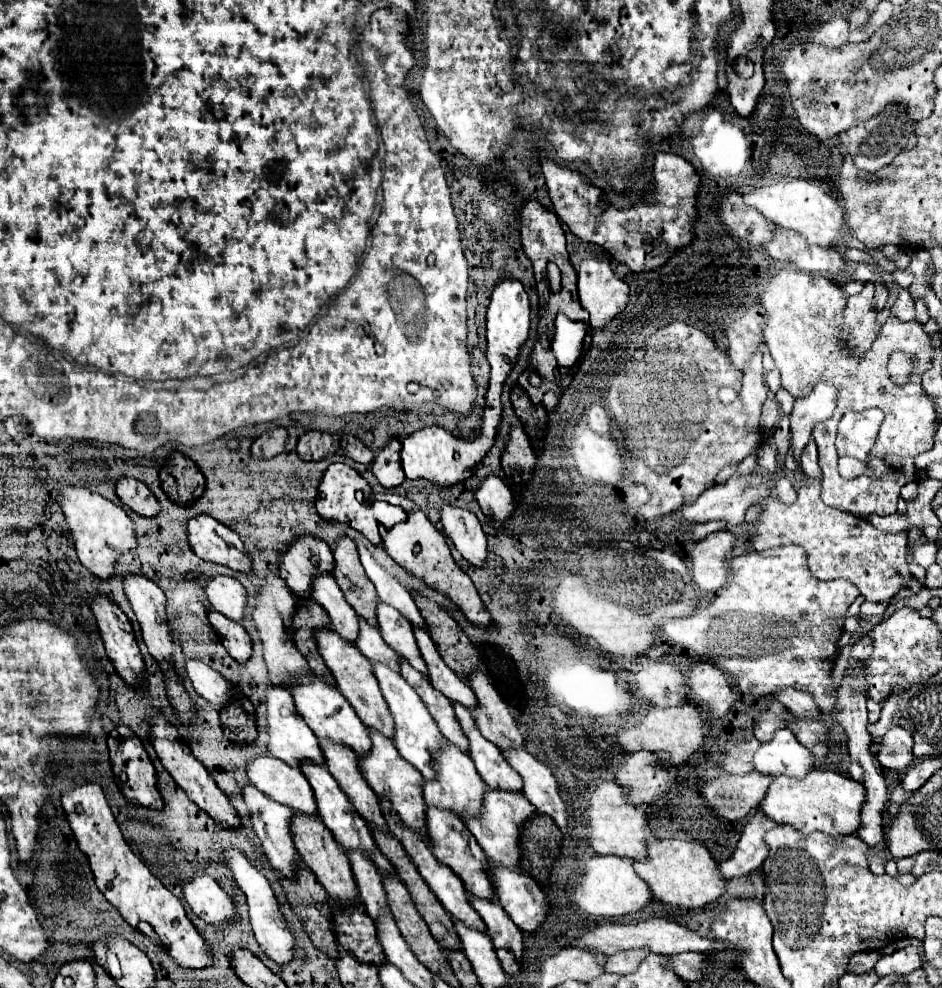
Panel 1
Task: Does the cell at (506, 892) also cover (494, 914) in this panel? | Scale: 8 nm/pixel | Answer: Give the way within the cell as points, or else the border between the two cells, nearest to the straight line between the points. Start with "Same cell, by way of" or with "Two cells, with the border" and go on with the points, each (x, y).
Two cells, with the border (496, 899), (498, 899), (499, 904), (503, 906), (505, 912), (507, 912), (507, 914), (511, 917), (511, 920), (513, 920), (513, 922), (524, 933)

